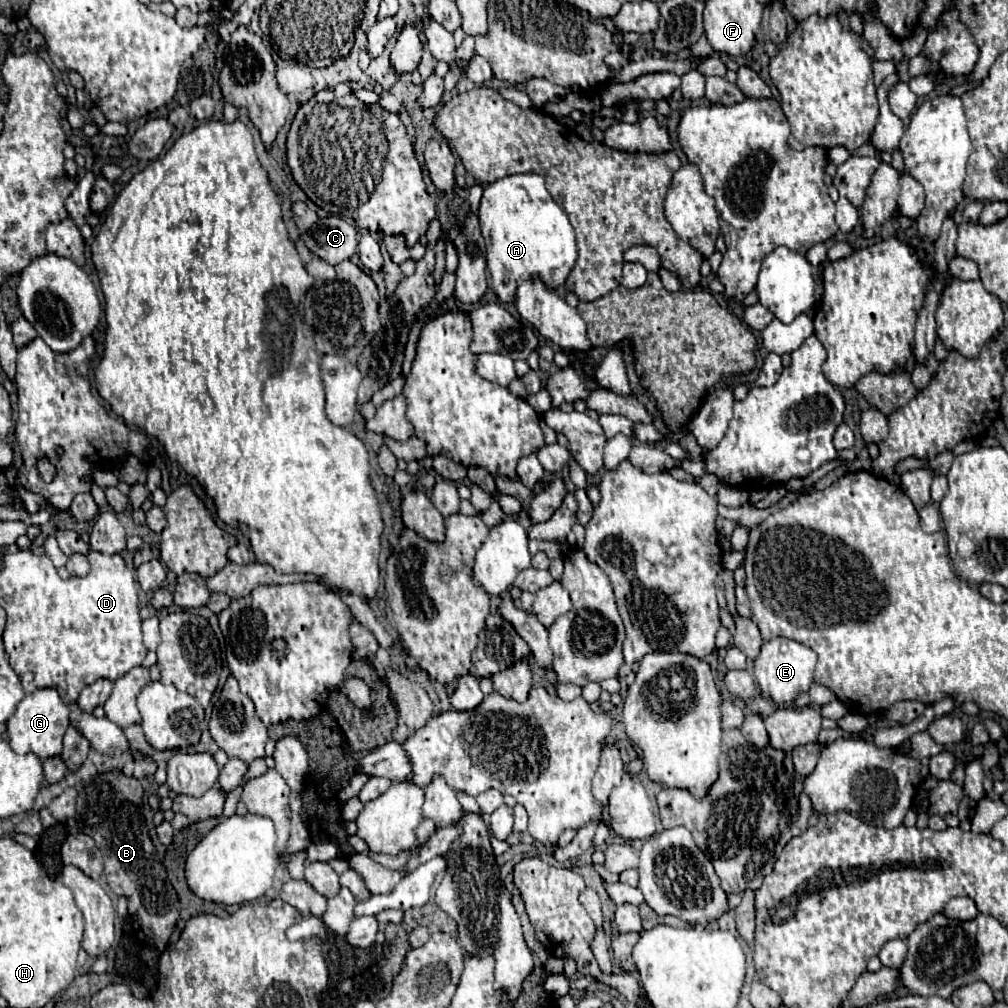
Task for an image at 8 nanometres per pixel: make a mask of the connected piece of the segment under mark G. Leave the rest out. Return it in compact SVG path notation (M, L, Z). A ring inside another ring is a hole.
M38 689L26 695L18 703L14 715L6 721L6 727L8 727L6 739L16 753L34 753L42 761L48 757L58 757L62 753L62 737L70 725L68 713L70 713L70 707L62 703L56 689Z

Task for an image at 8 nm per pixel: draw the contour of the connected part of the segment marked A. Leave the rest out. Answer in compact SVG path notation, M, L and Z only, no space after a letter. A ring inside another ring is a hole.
M520 173L520 175L502 177L484 189L478 217L480 217L482 237L486 241L486 255L488 255L486 261L488 261L488 269L492 275L492 287L502 303L512 303L514 295L516 295L516 287L524 279L530 279L532 275L538 275L550 289L564 285L566 277L570 275L570 271L576 263L574 229L572 229L564 209L546 191L544 181L546 181L544 175L540 175L540 173Z

